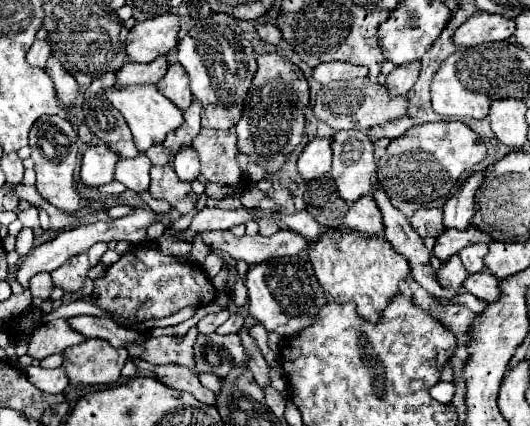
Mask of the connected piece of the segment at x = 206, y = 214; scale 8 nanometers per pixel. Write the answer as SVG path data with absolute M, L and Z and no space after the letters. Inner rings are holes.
M203 207L191 221L191 225L187 227L185 235L187 241L191 241L191 237L195 233L201 231L215 231L215 229L231 229L233 225L239 223L247 223L251 219L251 215L247 211L223 211L223 209L211 209L211 207Z

